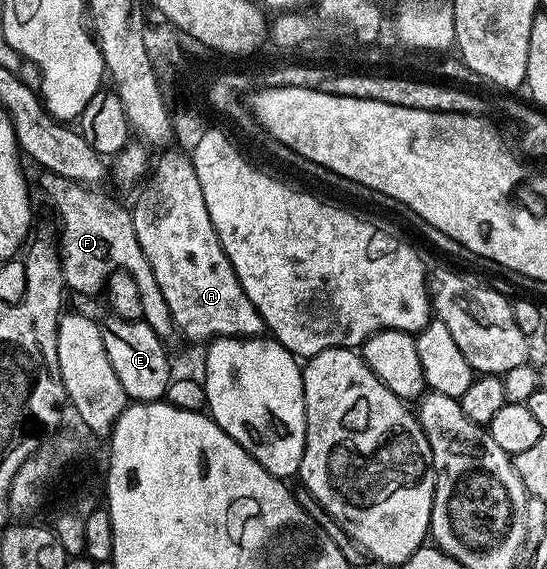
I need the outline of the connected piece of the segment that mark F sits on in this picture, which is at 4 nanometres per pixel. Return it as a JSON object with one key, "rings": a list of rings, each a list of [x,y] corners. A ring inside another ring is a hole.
{"rings":[[[43,171],[41,175],[42,188],[50,195],[50,204],[62,227],[60,255],[67,289],[71,293],[79,292],[82,296],[94,296],[105,289],[106,279],[116,269],[132,274],[132,278],[136,278],[140,302],[144,306],[142,319],[148,326],[152,326],[152,330],[156,330],[162,341],[170,342],[176,336],[172,310],[168,310],[168,302],[164,302],[164,294],[160,294],[156,274],[152,274],[152,266],[148,266],[144,250],[140,250],[131,209],[113,200],[108,193],[98,192],[102,190],[97,187],[77,184],[74,180],[57,176],[55,172]]]}

